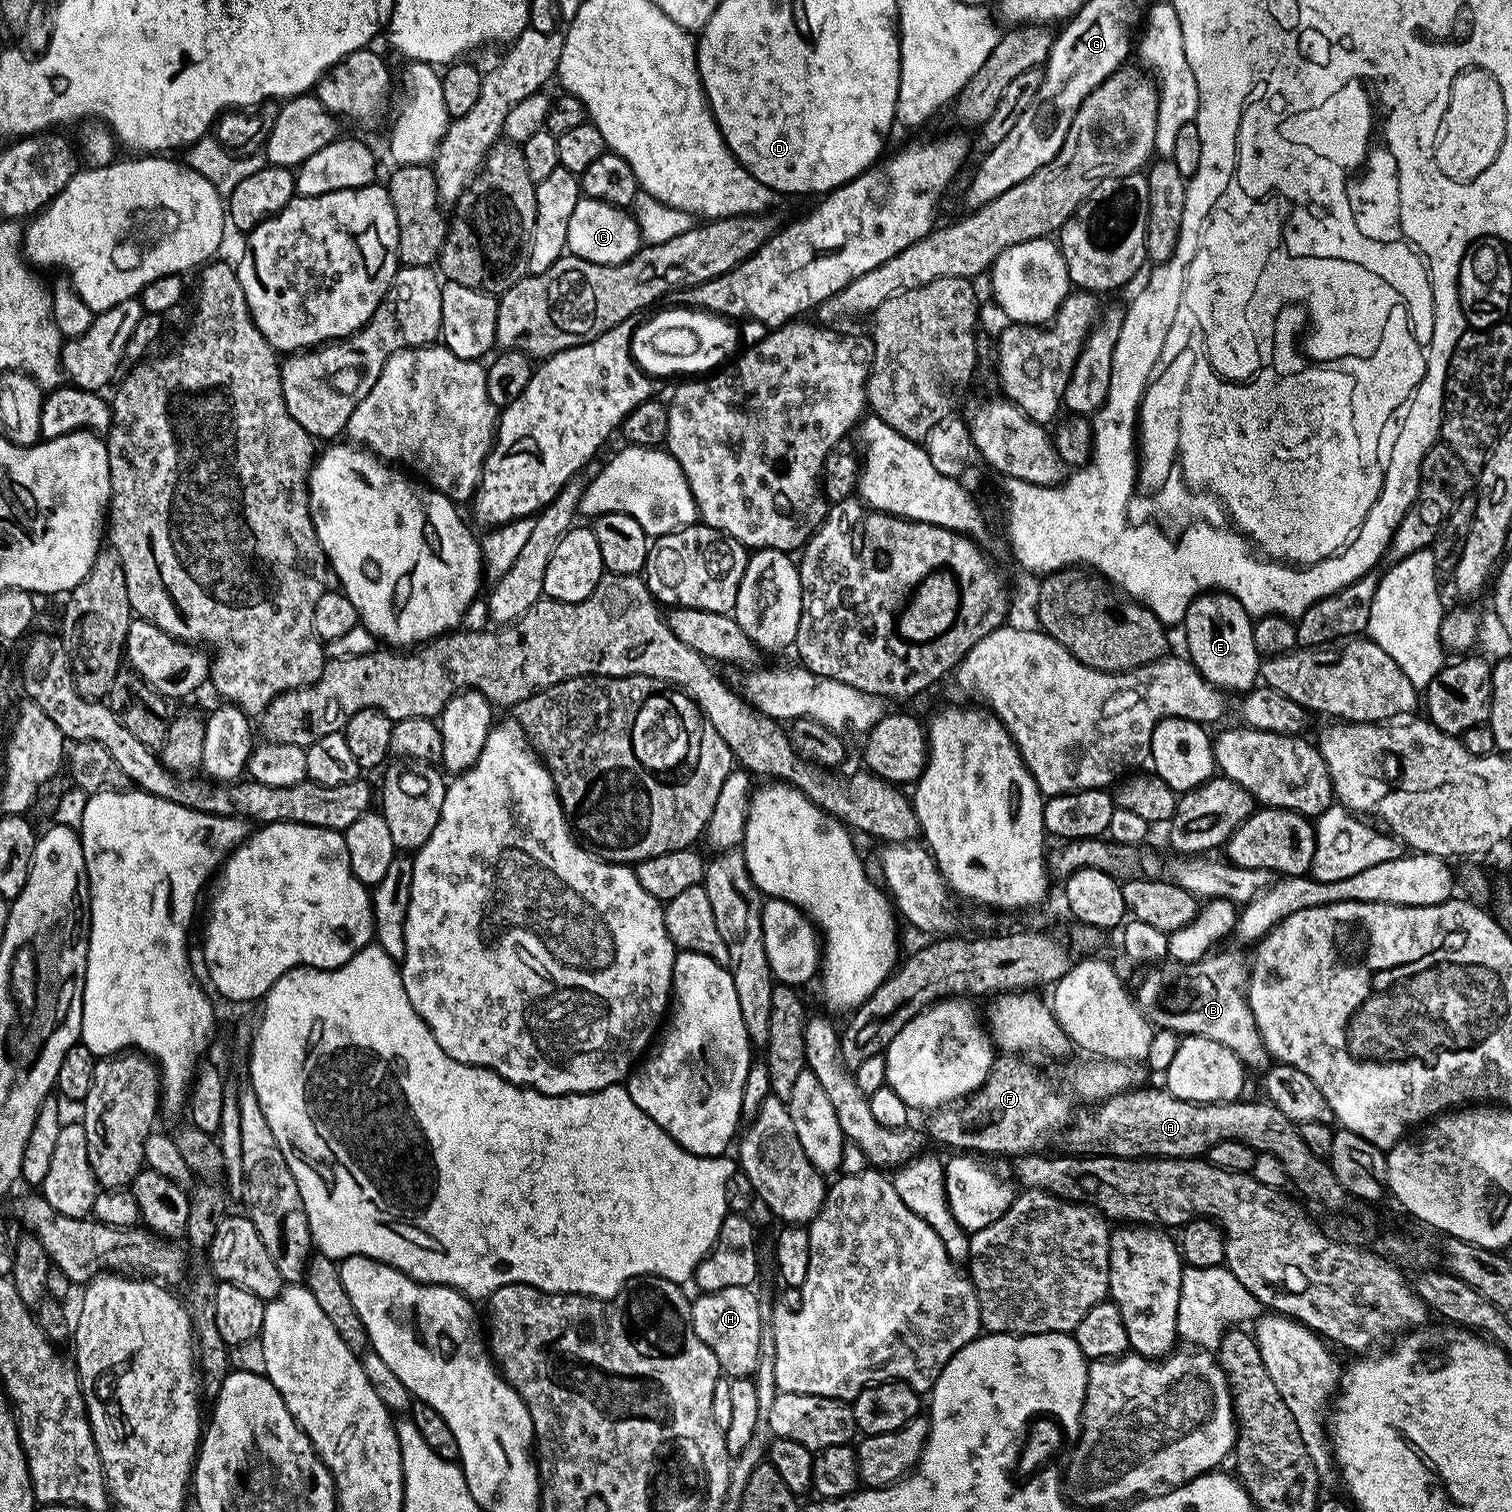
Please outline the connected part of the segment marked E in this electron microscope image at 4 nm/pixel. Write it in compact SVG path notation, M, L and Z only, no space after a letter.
M1215 590L1202 592L1196 596L1194 602L1190 602L1184 615L1182 631L1184 631L1184 640L1188 643L1187 659L1192 661L1204 680L1225 694L1231 694L1231 692L1243 694L1251 692L1253 688L1257 687L1262 658L1258 654L1258 650L1254 650L1253 623L1253 617L1249 616L1236 596Z

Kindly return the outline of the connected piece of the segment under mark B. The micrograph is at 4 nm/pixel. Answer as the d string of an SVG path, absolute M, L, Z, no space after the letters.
M1219 952L1193 964L1168 962L1163 965L1164 969L1149 967L1140 985L1134 988L1134 999L1145 1018L1152 1021L1157 1029L1174 1032L1181 1037L1210 1038L1230 1049L1244 1063L1245 1069L1267 1069L1270 1057L1245 992L1249 961L1245 957L1243 960L1236 952Z

